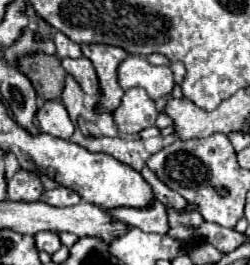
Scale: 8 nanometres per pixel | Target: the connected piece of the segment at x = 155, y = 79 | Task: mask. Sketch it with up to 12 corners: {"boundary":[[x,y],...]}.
{"boundary":[[143,56],[119,66],[123,90],[143,88],[151,100],[171,96],[169,66],[153,66]]}

